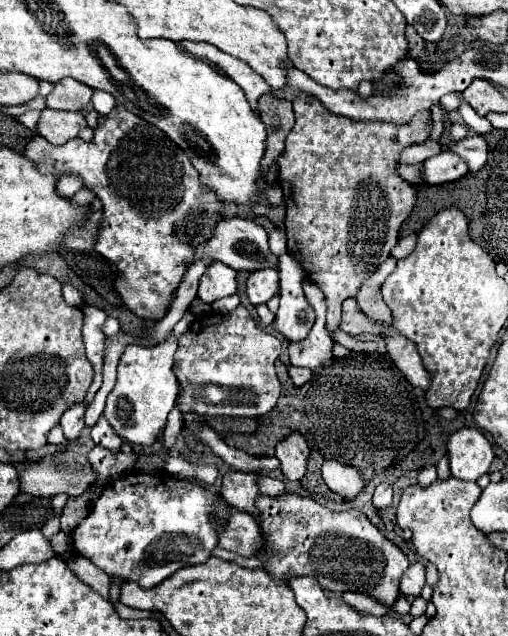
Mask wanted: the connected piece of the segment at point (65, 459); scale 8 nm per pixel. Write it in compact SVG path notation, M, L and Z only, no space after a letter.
M59 450L55 454L49 454L47 458L41 460L41 464L25 464L21 466L19 476L21 476L21 492L33 496L55 496L59 492L65 492L69 496L79 496L95 484L95 472L89 458L73 450Z

